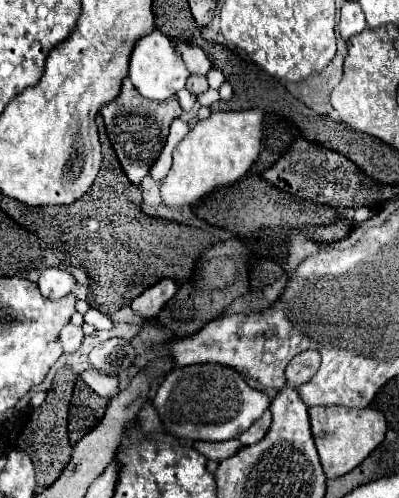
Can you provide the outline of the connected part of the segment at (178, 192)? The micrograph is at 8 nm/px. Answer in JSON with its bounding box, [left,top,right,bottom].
[160,110,262,210]

